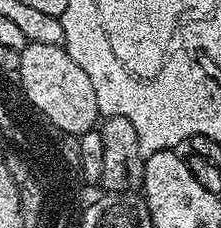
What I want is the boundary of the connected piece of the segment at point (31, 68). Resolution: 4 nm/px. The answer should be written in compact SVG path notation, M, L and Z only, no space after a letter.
M28 44L19 53L20 66L17 71L17 80L27 85L31 99L43 108L42 114L49 118L53 126L67 132L72 138L84 136L100 123L101 117L97 106L97 94L93 91L93 82L89 82L89 74L73 62L63 46L41 46Z

